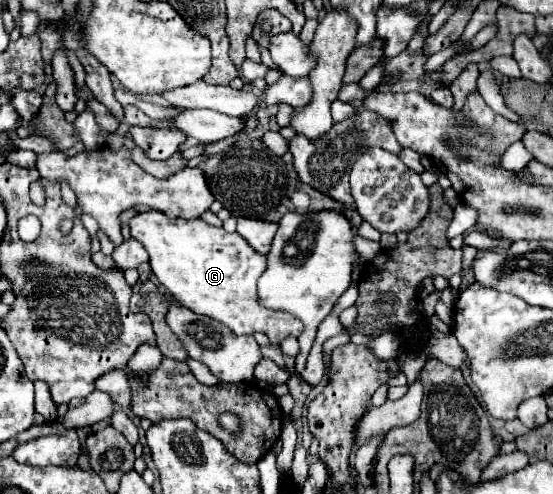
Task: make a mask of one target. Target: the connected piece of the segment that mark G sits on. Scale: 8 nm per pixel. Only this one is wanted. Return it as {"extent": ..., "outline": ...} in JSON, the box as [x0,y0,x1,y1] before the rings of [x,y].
{"extent":[129,209,303,347],"outline":[[[153,209],[135,215],[129,225],[131,235],[147,249],[157,281],[191,311],[217,319],[237,335],[261,331],[273,347],[281,347],[285,337],[301,335],[303,323],[297,317],[259,305],[257,279],[267,269],[267,257],[257,253],[239,233],[227,233],[201,219],[173,219]]]}

